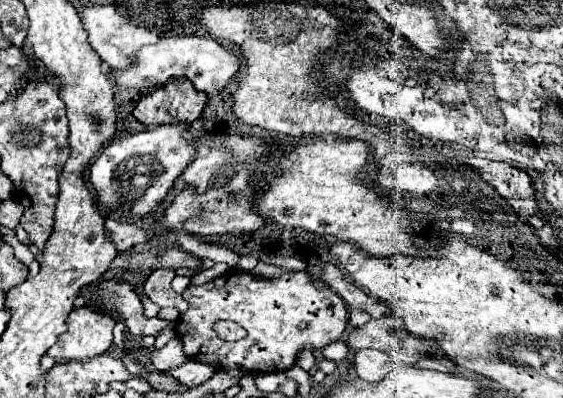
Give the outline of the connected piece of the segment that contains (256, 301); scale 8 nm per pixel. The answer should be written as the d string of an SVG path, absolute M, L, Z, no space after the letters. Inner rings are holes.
M227 270L207 284L189 284L183 298L189 302L189 308L179 316L175 330L183 342L183 352L191 360L215 366L215 372L225 368L237 368L245 374L285 372L295 364L303 348L325 348L339 340L347 326L345 302L331 288L315 288L307 270L273 280L263 280L243 270ZM219 320L241 324L247 336L237 342L221 340L213 330L213 324ZM299 322L305 322L307 328L299 330Z

